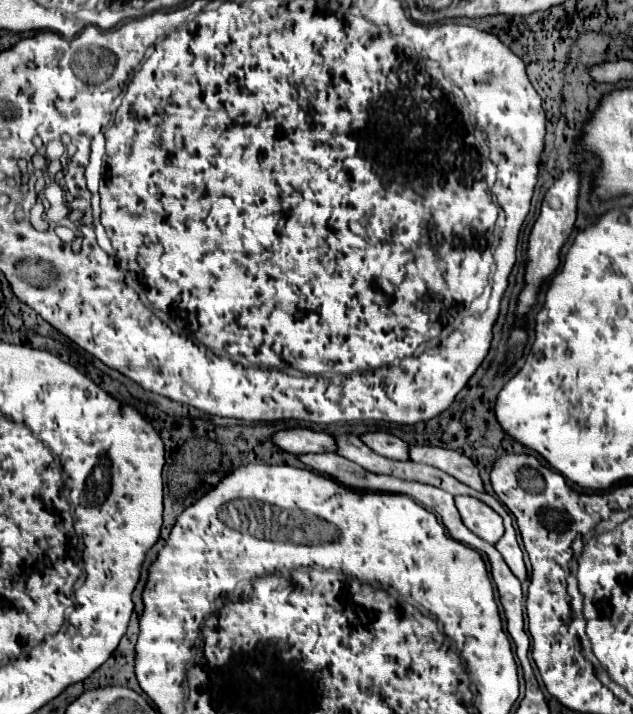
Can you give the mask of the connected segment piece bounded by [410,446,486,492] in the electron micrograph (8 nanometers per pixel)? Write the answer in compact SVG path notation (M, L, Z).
M410 446L410 460L444 470L446 474L468 484L470 488L486 492L478 466L468 456L456 450L446 450L446 448L436 448L436 446Z

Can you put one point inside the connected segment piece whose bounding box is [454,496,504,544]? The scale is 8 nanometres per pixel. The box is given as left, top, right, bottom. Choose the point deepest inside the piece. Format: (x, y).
(481, 519)

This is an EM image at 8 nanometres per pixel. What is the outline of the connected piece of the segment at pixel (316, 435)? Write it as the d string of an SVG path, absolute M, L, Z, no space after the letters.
M294 428L274 434L274 444L290 454L318 454L318 452L336 452L334 436L326 432L314 432L308 428Z

